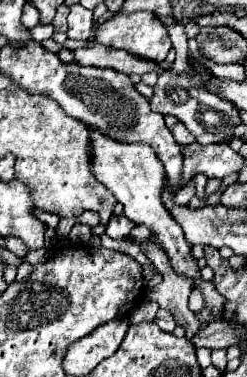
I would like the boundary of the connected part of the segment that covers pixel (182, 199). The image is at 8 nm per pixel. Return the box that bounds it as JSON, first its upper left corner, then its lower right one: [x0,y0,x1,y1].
[173,180,195,205]

